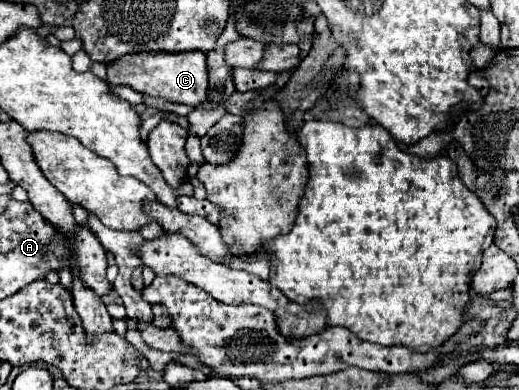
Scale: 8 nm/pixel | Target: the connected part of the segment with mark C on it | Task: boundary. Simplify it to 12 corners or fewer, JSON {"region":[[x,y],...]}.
{"region":[[140,52],[110,62],[108,82],[198,106],[206,54]]}

